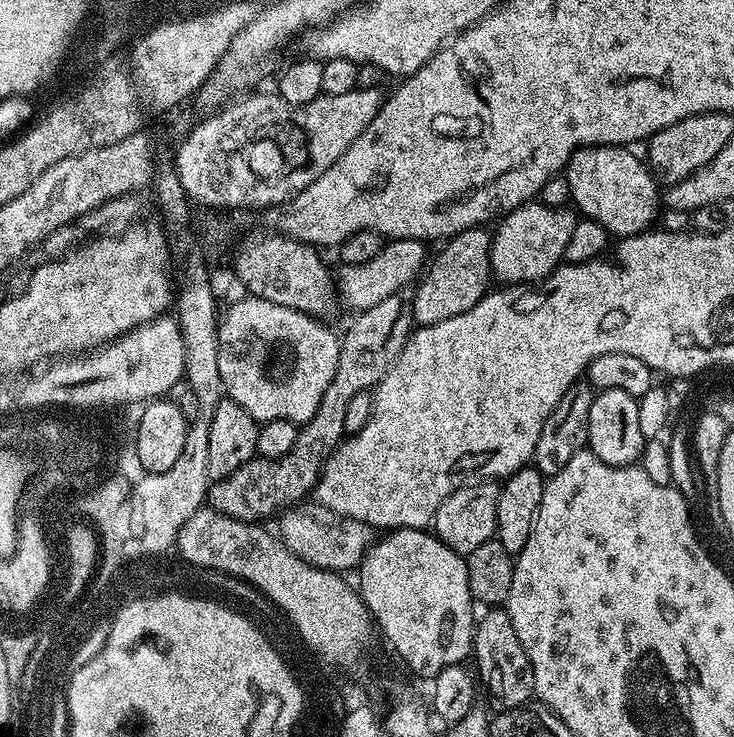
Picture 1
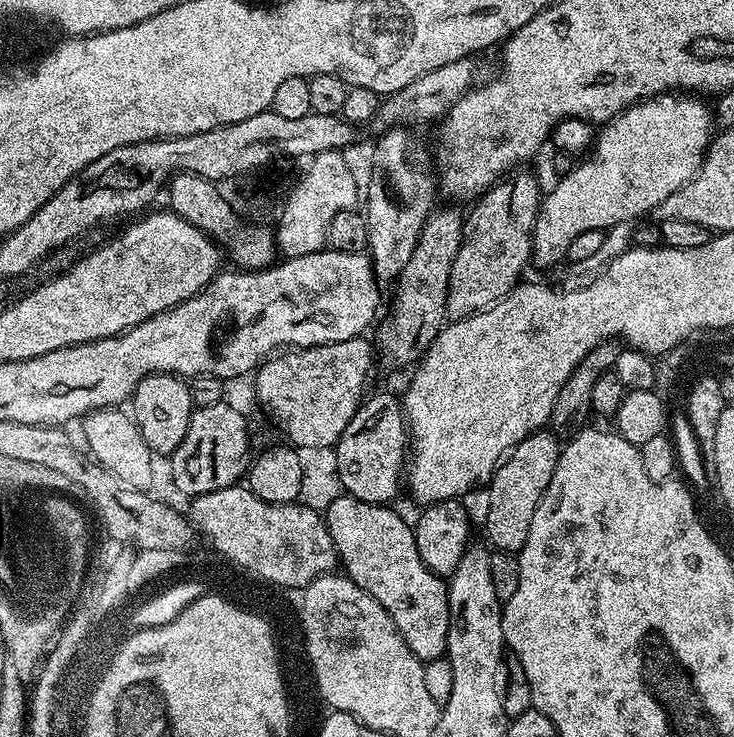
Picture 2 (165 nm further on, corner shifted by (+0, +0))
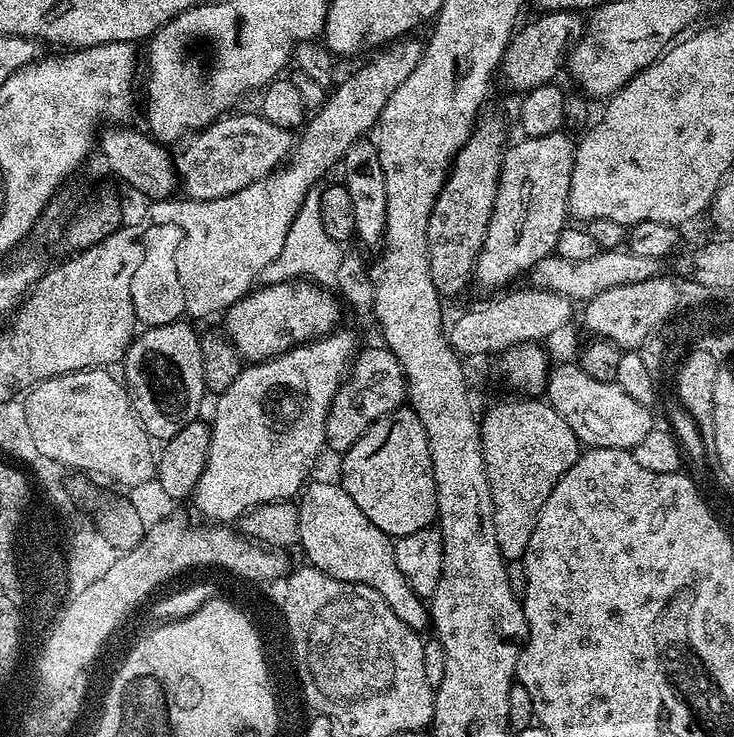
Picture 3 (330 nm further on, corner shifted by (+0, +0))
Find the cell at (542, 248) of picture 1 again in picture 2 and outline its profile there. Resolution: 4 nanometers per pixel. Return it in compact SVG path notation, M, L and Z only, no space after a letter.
M665 94L663 96L654 96L647 100L642 100L638 104L627 108L625 112L620 112L613 120L608 121L599 129L598 135L595 137L594 143L590 151L570 170L570 174L559 177L555 181L556 185L552 189L543 193L540 201L540 209L536 215L534 228L532 230L532 258L531 263L537 264L540 268L552 268L561 259L567 257L570 250L570 242L574 242L574 238L578 238L578 234L582 234L585 230L606 230L610 226L614 226L618 222L636 222L647 214L655 213L656 208L662 202L666 202L666 198L670 198L670 194L674 194L674 190L678 190L686 182L690 182L696 177L696 171L702 166L704 156L708 152L708 145L712 143L714 135L714 112L711 107L708 108L703 104L703 99L697 98L692 94Z

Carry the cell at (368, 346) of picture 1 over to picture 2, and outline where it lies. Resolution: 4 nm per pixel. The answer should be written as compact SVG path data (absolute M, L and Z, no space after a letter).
M456 206L444 207L448 208L437 207L422 226L414 254L410 254L410 262L406 262L395 281L396 297L392 300L392 313L384 321L379 321L380 329L379 324L375 329L374 344L379 359L384 359L392 368L400 368L403 364L415 365L446 323L450 270L462 242L465 213L459 212Z

